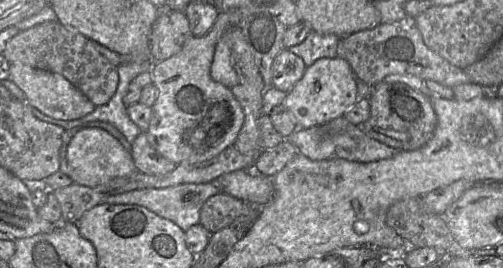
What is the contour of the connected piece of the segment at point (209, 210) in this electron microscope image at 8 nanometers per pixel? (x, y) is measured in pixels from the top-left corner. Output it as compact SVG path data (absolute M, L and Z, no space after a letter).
M224 192L209 197L200 210L200 224L210 233L230 225L250 212L250 204Z

